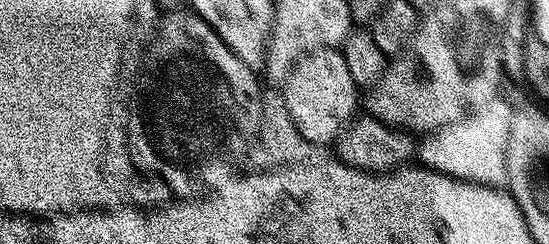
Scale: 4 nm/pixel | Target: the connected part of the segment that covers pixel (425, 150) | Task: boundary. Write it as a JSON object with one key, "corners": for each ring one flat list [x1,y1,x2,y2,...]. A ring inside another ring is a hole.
{"corners":[[501,96,493,99,479,111,444,126,438,131,427,134,419,142,416,155,419,162,439,174,456,179,468,180,470,183,486,186,505,186,507,177,508,135,511,132,515,110]]}

